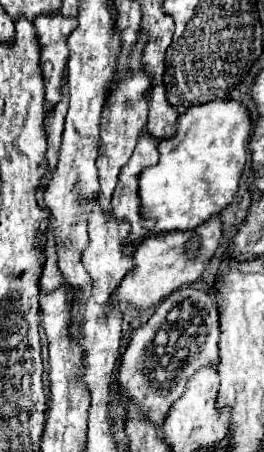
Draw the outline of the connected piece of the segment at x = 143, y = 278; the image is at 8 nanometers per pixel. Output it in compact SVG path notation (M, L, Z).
M217 216L209 218L195 230L147 236L143 242L137 244L137 250L133 254L135 268L129 276L125 276L125 280L115 290L111 298L111 306L131 304L139 310L147 310L159 304L173 290L185 284L193 284L203 274L205 266L219 248L219 240L221 240L221 220Z

